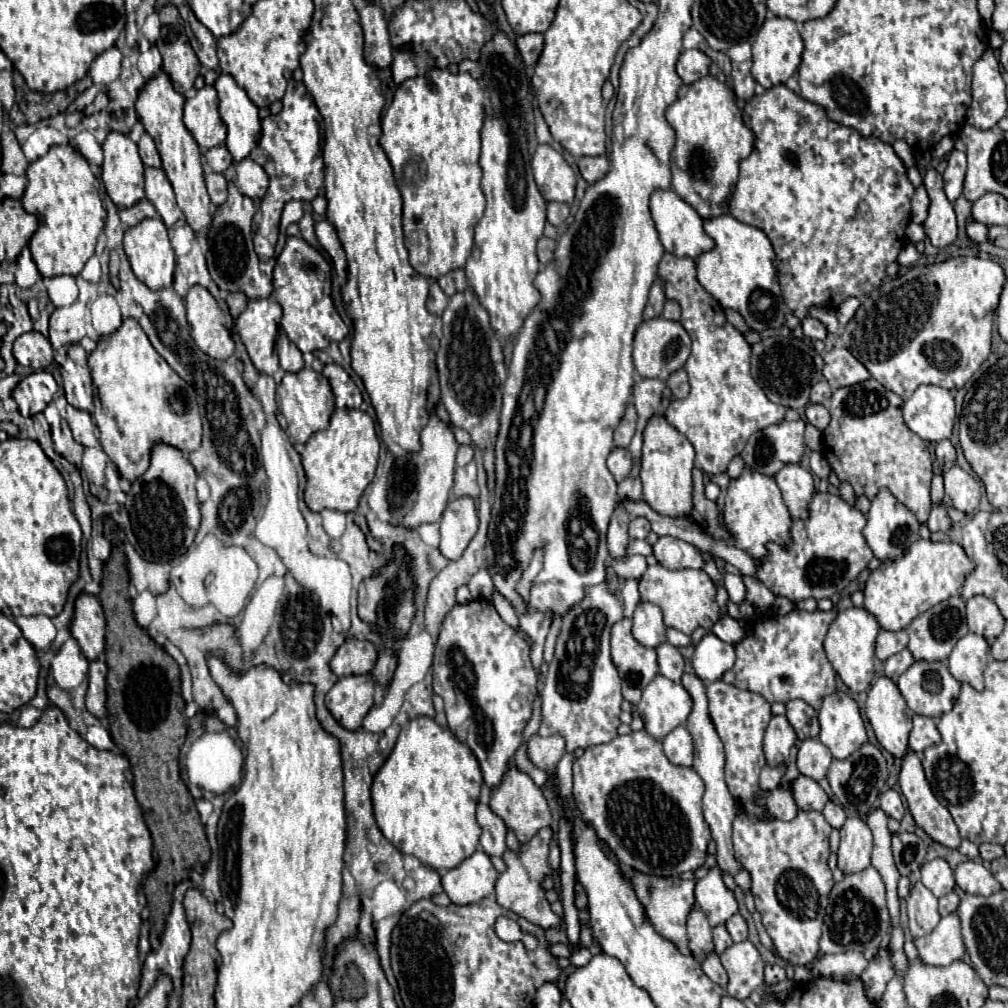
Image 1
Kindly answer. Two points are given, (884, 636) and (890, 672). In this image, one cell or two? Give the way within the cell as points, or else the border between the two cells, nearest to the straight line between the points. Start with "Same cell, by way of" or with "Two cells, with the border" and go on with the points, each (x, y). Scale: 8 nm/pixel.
Two cells, with the border (882, 663), (885, 660), (887, 660), (887, 658), (893, 656), (893, 654), (898, 654), (901, 650), (904, 650), (907, 647)

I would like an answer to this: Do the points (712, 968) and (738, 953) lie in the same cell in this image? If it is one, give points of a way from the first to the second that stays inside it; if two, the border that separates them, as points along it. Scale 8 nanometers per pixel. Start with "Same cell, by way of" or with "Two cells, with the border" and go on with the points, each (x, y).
Two cells, with the border (719, 955), (721, 964), (727, 971), (728, 976), (727, 985), (724, 987)

